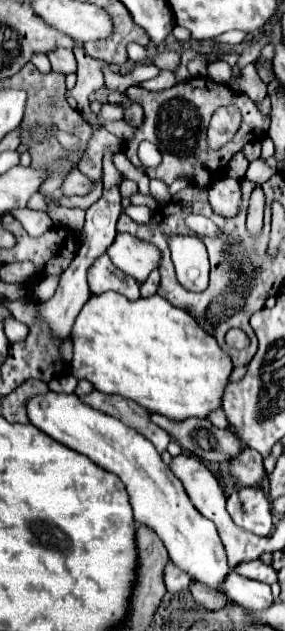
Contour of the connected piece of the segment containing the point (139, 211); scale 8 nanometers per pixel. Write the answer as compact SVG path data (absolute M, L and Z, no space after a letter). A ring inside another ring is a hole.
M130 205L124 209L124 212L136 221L136 223L148 223L150 217L152 217L152 213L150 213L150 209L146 205Z

